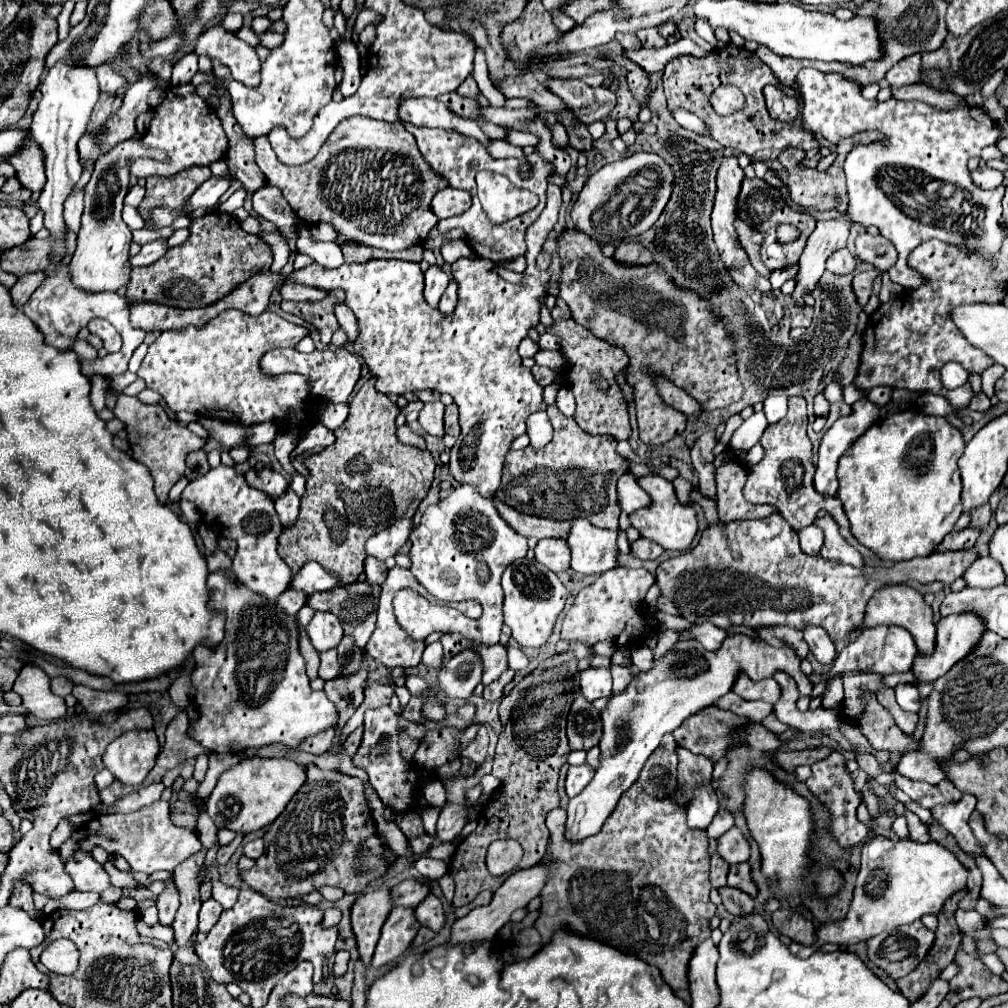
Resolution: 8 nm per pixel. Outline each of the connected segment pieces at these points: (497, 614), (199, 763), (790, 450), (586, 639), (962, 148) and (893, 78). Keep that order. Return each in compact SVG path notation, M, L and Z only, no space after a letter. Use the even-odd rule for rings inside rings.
M469 486L455 488L447 498L429 506L421 518L421 524L411 532L411 572L415 578L435 594L435 598L445 602L461 602L461 600L477 600L483 606L483 616L477 620L437 620L437 630L423 630L423 616L403 618L403 610L393 610L399 626L413 638L425 640L433 632L443 634L461 634L467 640L493 646L499 644L499 634L503 626L503 588L501 576L505 568L525 558L527 554L527 538L517 536L513 528L509 528L501 516L497 516L493 498L483 498L473 492ZM477 562L485 562L491 570L489 582L481 584L475 576Z
M199 754L197 758L195 758L195 774L193 774L193 778L197 780L197 782L201 782L203 780L203 776L205 776L205 772L208 769L209 759L207 754Z
M801 396L789 398L789 410L783 420L777 424L769 424L763 432L759 444L765 450L765 456L759 464L749 468L749 480L743 488L745 500L753 504L771 504L779 510L779 514L795 528L801 530L803 526L809 526L819 510L829 512L835 522L849 530L849 520L845 516L843 504L837 496L821 496L813 486L813 474L815 466L811 460L811 440L807 436L807 408L805 400Z
M613 568L605 574L601 574L593 584L585 586L573 606L569 608L569 612L563 618L561 624L561 640L567 642L583 642L587 646L607 640L619 644L619 646L627 646L641 642L645 636L649 636L651 628L647 626L643 614L641 614L641 602L647 594L647 590L651 588L651 584L655 582L655 576L649 574L645 568Z
M803 68L797 74L797 86L803 94L805 106L803 106L803 122L805 128L811 130L813 134L821 134L823 138L827 138L829 142L839 142L845 140L849 136L855 136L859 132L865 130L877 130L883 134L883 140L875 140L871 144L859 144L855 146L845 160L845 176L847 176L847 190L849 190L849 216L853 222L861 222L863 226L877 226L881 230L881 234L891 240L899 252L899 260L897 264L889 270L889 276L893 282L901 284L903 288L919 288L921 284L925 284L925 278L915 272L909 264L907 258L909 254L927 240L943 240L949 244L957 244L963 252L971 252L981 256L983 260L991 258L993 254L997 254L1001 248L1004 239L1003 230L999 226L999 220L1002 216L1002 199L1005 193L1005 186L999 185L998 188L985 191L973 184L969 170L967 170L967 162L973 156L979 156L981 150L989 144L995 144L999 138L999 128L993 124L993 120L981 110L981 108L971 108L971 106L961 106L957 110L935 110L929 104L923 102L901 102L901 100L889 100L889 102L879 102L879 100L865 100L861 96L861 90L845 80L841 74L823 74L815 68ZM893 164L901 164L901 168L921 168L921 172L929 172L929 176L937 176L937 180L949 180L949 184L961 184L961 188L965 188L969 194L973 194L973 200L977 200L983 208L985 208L985 224L983 224L982 236L957 236L953 234L953 240L949 240L949 232L941 232L941 228L937 228L935 224L921 224L919 220L909 220L905 212L901 208L895 206L889 196L885 196L885 192L881 192L881 188L877 188L875 184L875 176L877 172L881 172L881 168L893 168Z
M921 54L907 56L905 60L897 62L885 76L885 80L891 86L905 86L915 84L919 80L919 68L921 68Z

